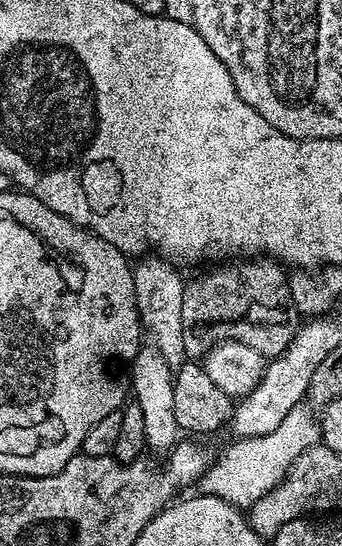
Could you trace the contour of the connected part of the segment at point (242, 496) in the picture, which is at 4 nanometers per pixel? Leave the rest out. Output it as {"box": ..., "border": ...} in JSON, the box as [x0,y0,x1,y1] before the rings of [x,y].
{"box":[198,407,320,511],"border":[[[298,407],[294,411],[290,411],[290,415],[286,415],[286,419],[282,419],[282,423],[278,423],[277,429],[270,431],[268,435],[232,439],[232,442],[217,457],[215,454],[214,460],[208,466],[208,470],[200,477],[198,482],[199,492],[228,501],[241,511],[251,509],[255,501],[262,499],[262,495],[269,493],[286,476],[288,468],[294,463],[294,459],[298,459],[298,455],[302,455],[304,449],[309,449],[310,446],[319,442],[320,423],[317,414],[315,412],[311,413],[310,410],[304,408]]]}

